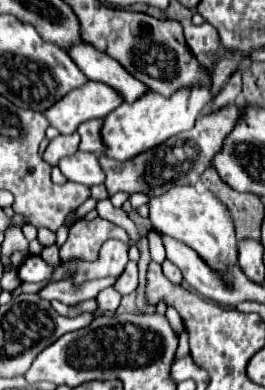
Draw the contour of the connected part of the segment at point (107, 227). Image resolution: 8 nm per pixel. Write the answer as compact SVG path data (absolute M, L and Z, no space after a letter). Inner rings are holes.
M94 218L94 220L80 220L70 228L70 236L64 246L60 246L60 260L88 260L94 262L98 260L100 246L110 240L130 240L126 230L120 226L104 220L104 218Z

